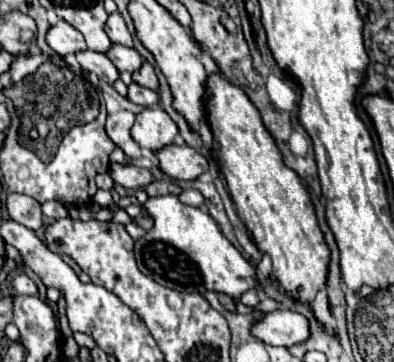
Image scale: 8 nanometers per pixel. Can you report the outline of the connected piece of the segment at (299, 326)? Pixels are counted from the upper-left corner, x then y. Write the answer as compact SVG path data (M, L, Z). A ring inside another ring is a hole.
M275 309L263 319L253 321L251 335L267 345L295 345L309 337L309 321L293 311Z

